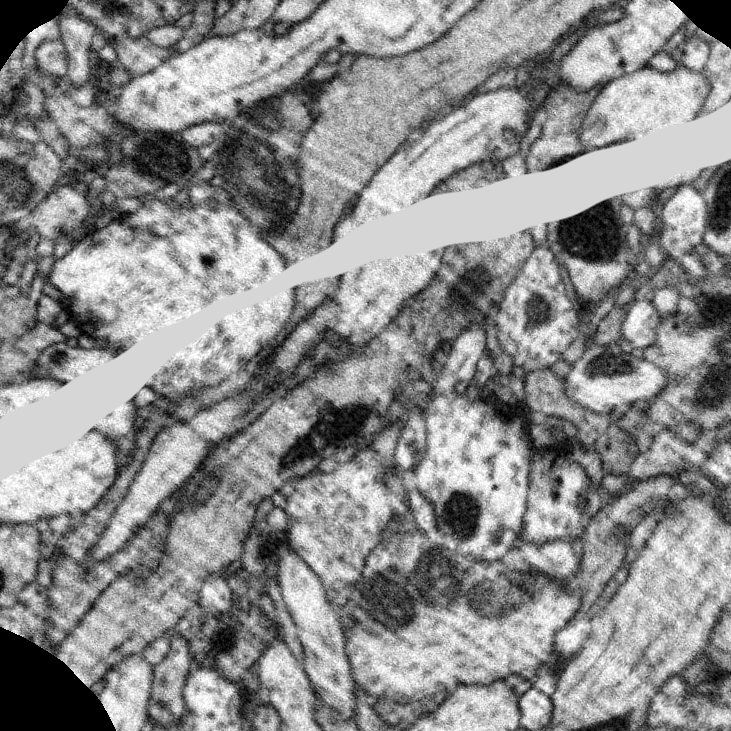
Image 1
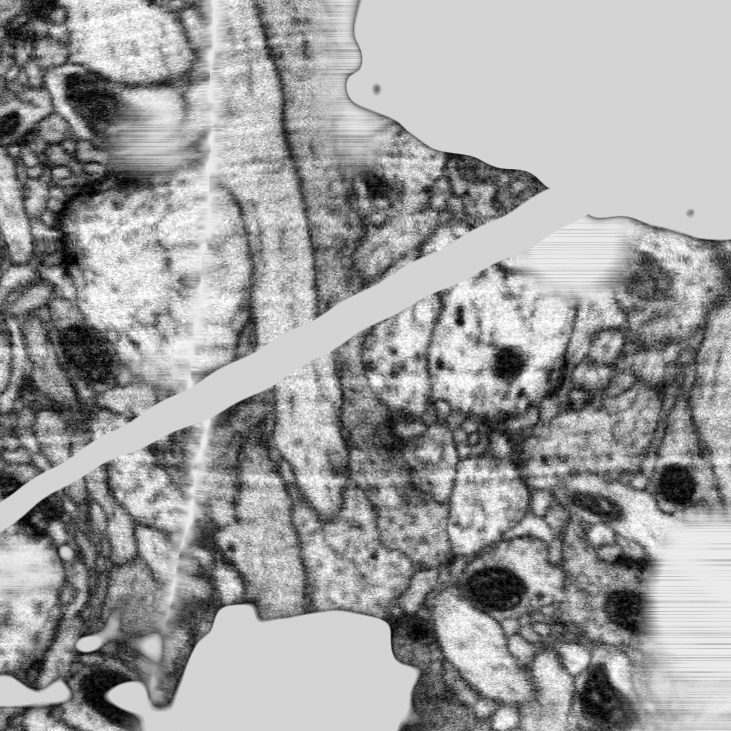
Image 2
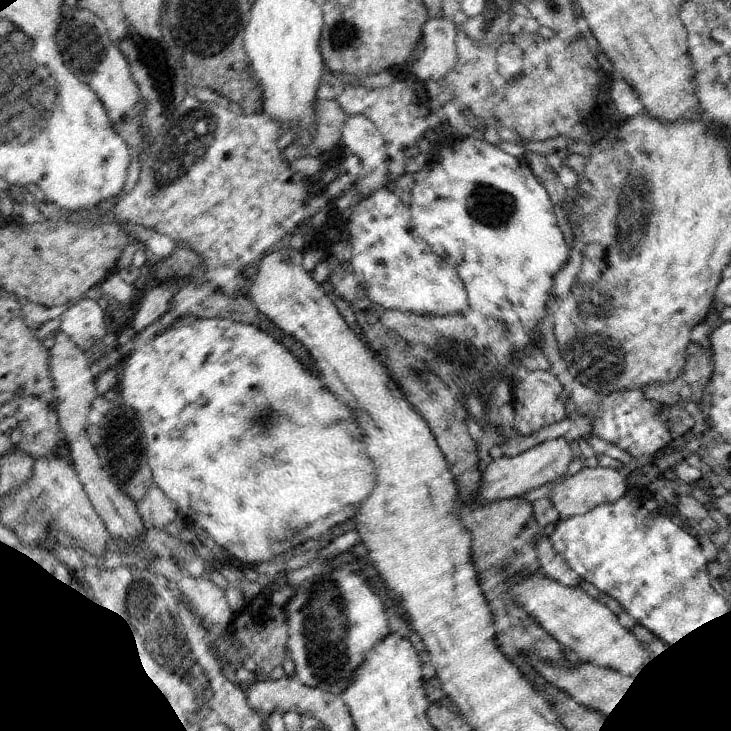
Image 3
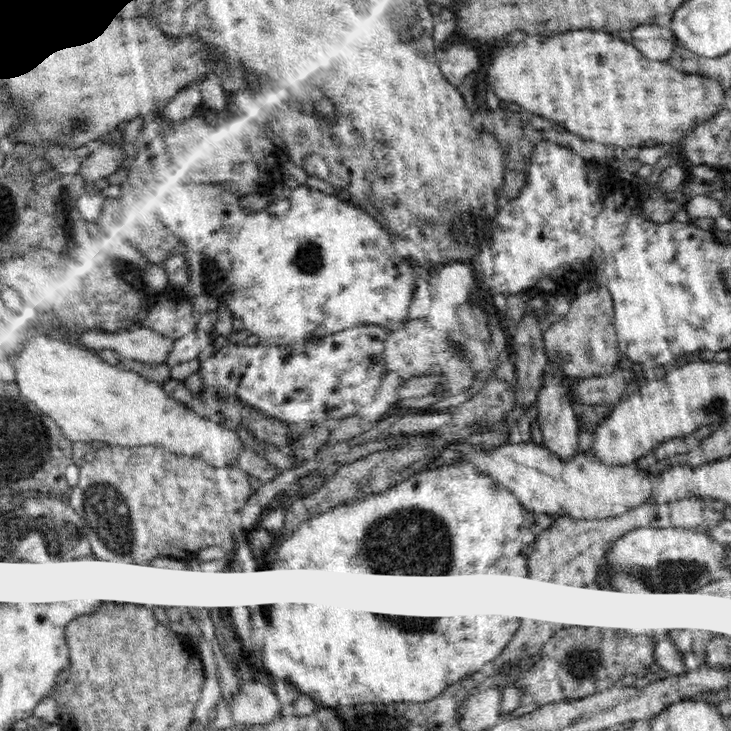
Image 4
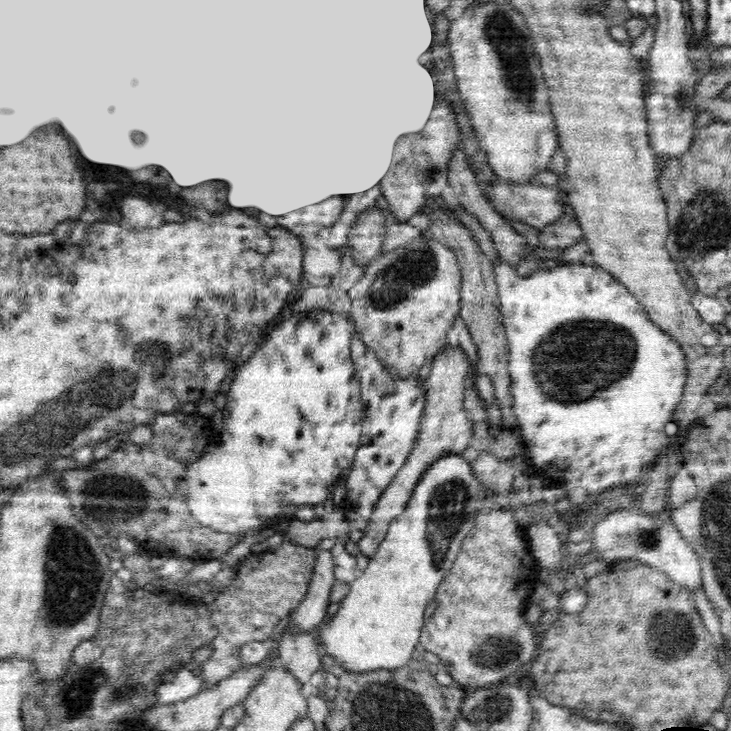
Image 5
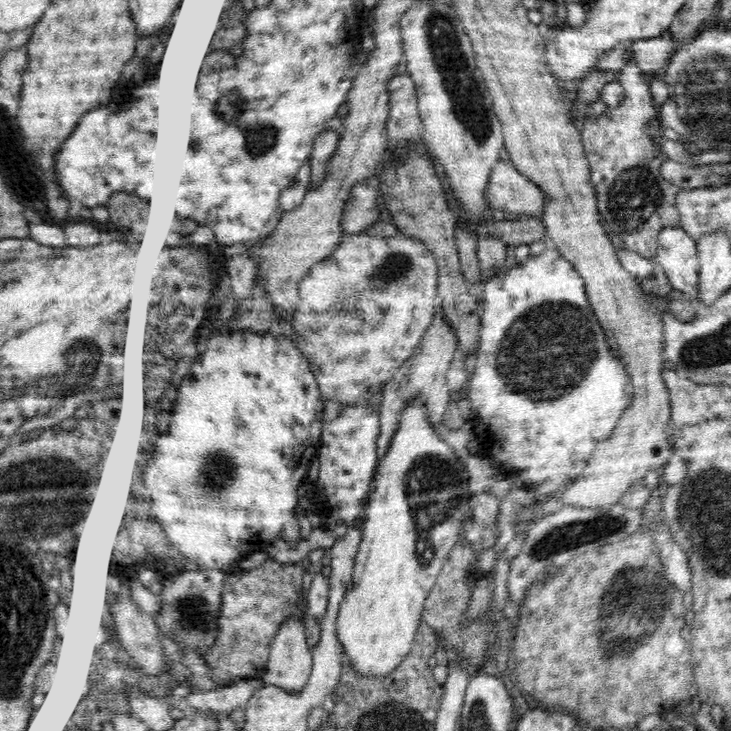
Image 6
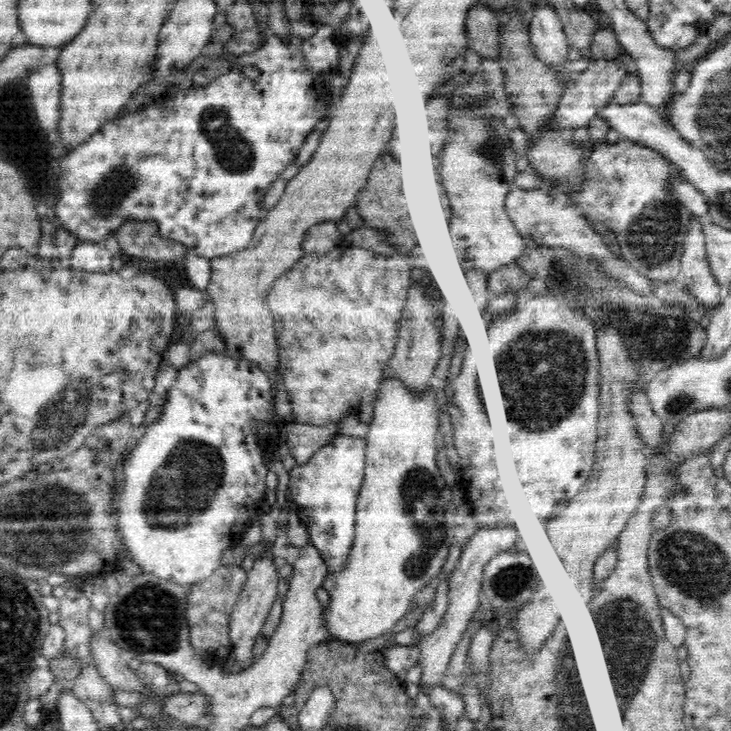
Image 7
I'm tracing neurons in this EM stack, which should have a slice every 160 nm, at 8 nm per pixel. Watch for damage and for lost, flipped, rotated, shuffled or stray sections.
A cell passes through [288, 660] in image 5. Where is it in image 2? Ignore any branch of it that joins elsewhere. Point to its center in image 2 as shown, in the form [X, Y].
[546, 723]

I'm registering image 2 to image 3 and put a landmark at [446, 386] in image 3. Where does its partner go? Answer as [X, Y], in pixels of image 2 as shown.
[334, 227]

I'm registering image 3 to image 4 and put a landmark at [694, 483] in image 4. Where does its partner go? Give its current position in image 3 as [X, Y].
[451, 639]

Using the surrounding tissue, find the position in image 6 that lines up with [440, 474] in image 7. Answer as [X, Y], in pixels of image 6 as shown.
[457, 449]

